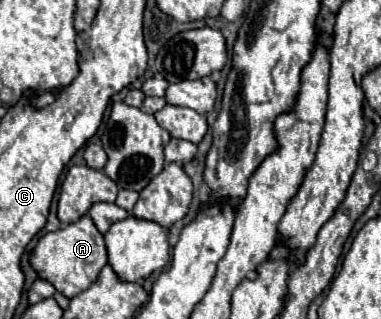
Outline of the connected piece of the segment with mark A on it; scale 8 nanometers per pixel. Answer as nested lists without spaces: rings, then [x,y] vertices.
[[[84,215],[76,223],[64,225],[62,229],[54,231],[54,233],[46,233],[38,241],[36,249],[32,251],[30,261],[42,279],[46,279],[48,283],[52,283],[56,287],[56,291],[60,291],[68,299],[72,299],[74,295],[78,295],[80,291],[90,287],[90,283],[94,283],[94,279],[98,277],[100,269],[106,265],[104,237],[96,229],[94,221],[88,215]]]

